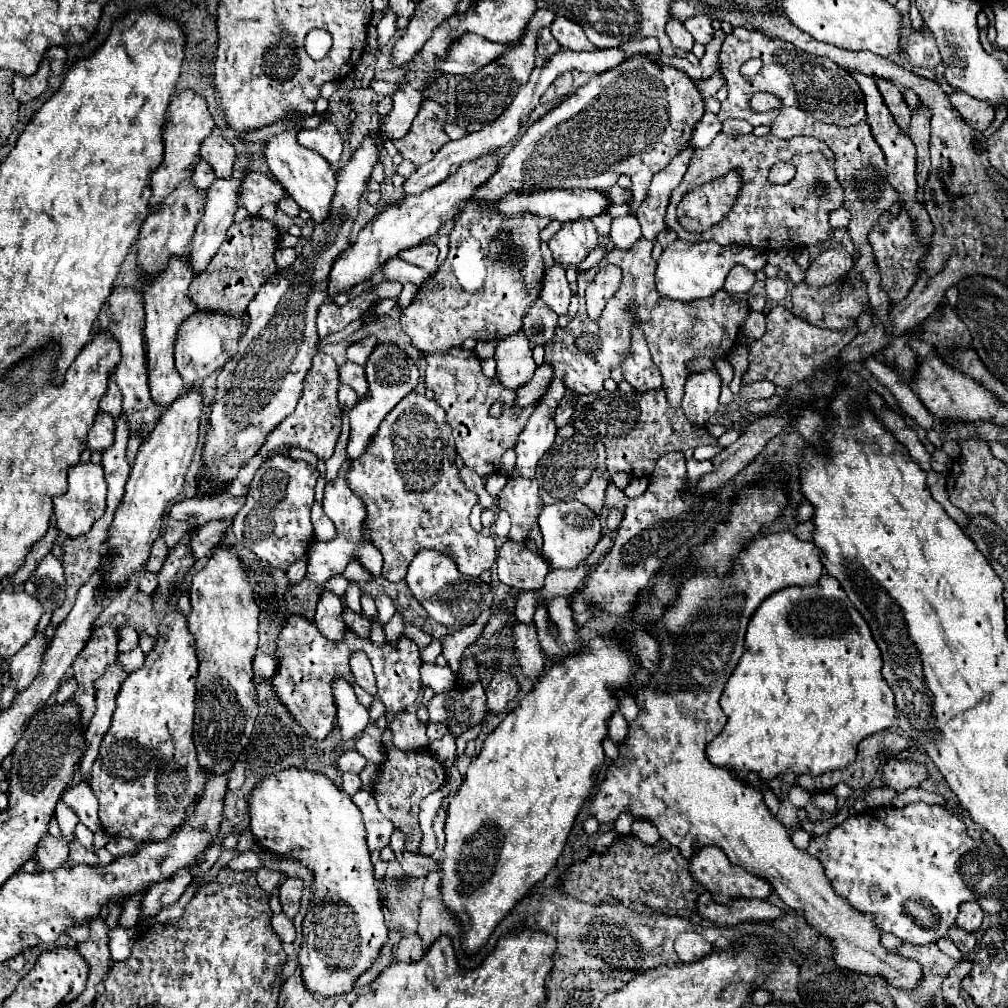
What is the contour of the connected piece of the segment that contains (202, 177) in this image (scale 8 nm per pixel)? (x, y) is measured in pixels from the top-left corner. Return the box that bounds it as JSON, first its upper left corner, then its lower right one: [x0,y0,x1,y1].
[191,160,215,192]

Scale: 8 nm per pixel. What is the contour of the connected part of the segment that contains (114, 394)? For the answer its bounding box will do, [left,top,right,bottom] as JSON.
[99,380,121,418]

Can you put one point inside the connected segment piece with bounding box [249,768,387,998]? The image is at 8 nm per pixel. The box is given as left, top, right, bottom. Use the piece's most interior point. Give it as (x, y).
(299, 814)

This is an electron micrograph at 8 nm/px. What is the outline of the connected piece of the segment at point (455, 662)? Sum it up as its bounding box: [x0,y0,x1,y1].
[441,611,491,672]

